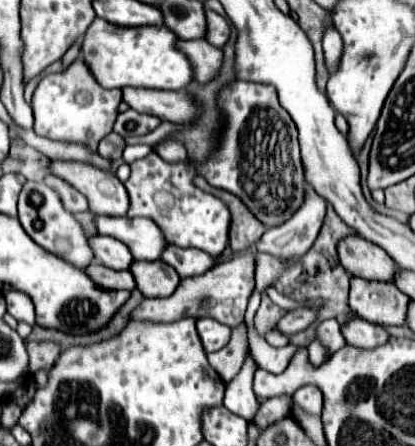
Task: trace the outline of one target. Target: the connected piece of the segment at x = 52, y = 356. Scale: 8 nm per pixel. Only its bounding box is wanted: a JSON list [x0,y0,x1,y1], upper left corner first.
[26,341,60,373]

